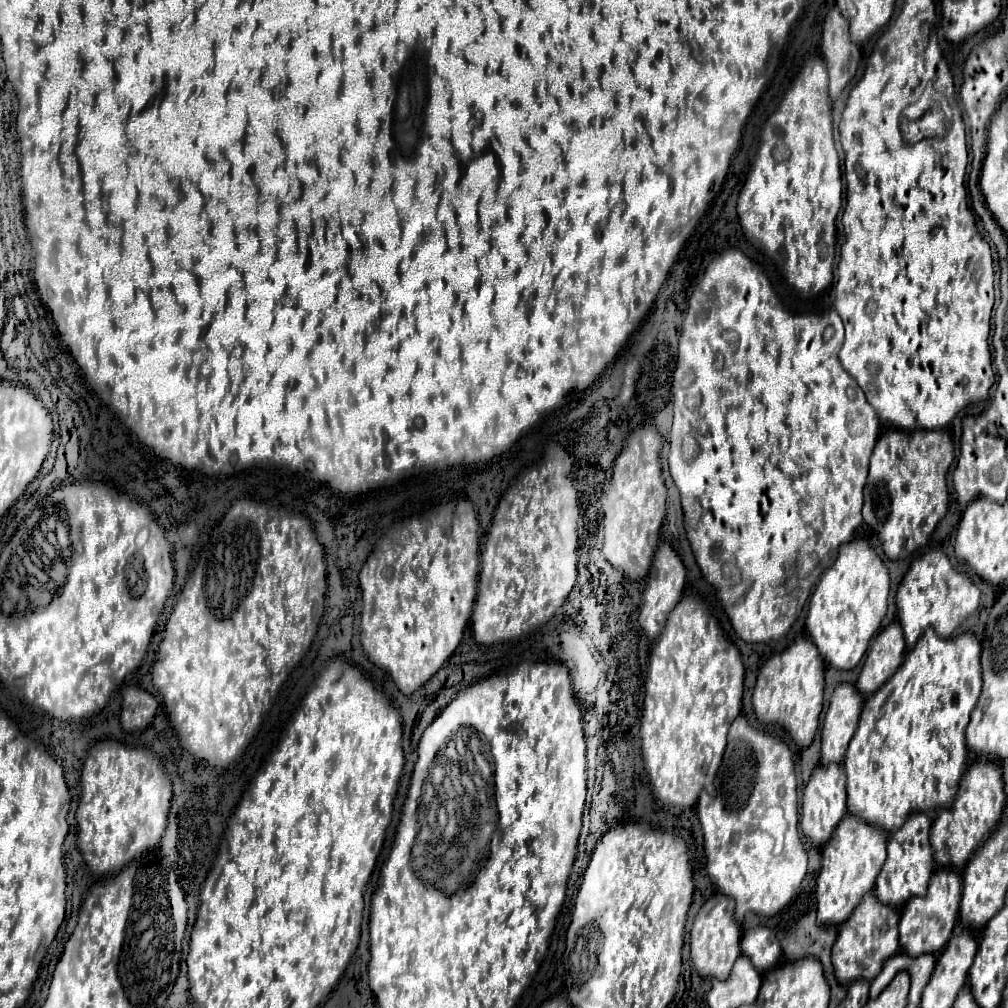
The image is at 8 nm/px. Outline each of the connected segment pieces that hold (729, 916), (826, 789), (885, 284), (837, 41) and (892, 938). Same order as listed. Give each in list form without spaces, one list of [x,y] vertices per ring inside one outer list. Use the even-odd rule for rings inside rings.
[[[715,894],[705,902],[693,922],[691,930],[691,960],[701,978],[725,980],[735,960],[741,956],[741,930],[733,918],[733,900],[723,894]]]
[[[829,764],[829,766],[817,766],[811,774],[809,784],[803,790],[803,810],[801,810],[801,830],[803,834],[813,842],[813,846],[823,848],[827,840],[831,838],[837,824],[847,816],[845,806],[847,794],[845,794],[845,772],[841,764]]]
[[[863,76],[859,80],[859,84],[851,90],[849,94],[849,100],[847,100],[847,106],[843,110],[843,118],[841,118],[841,124],[839,124],[839,132],[841,132],[841,144],[843,144],[843,150],[845,150],[845,178],[847,178],[847,206],[845,206],[845,214],[843,214],[843,226],[845,226],[845,244],[841,246],[841,260],[839,260],[839,280],[837,280],[837,286],[835,286],[835,310],[837,314],[841,316],[843,324],[845,324],[845,340],[843,340],[843,346],[839,350],[839,360],[843,364],[843,368],[859,382],[861,390],[865,392],[869,404],[875,408],[879,420],[883,424],[889,424],[893,428],[899,428],[899,430],[943,430],[951,424],[951,420],[957,416],[957,412],[961,412],[963,408],[971,406],[971,404],[979,404],[979,402],[985,402],[989,400],[989,390],[995,382],[995,374],[991,370],[991,352],[989,352],[989,344],[987,344],[987,338],[989,338],[989,320],[991,320],[991,310],[993,310],[993,256],[991,256],[991,248],[989,244],[983,240],[983,236],[979,234],[977,230],[977,224],[975,224],[975,215],[972,210],[969,210],[969,202],[967,196],[967,190],[965,186],[965,168],[967,168],[967,146],[965,146],[965,128],[949,128],[945,136],[941,138],[925,138],[921,140],[919,144],[915,144],[911,148],[911,144],[907,144],[903,140],[903,134],[901,134],[901,128],[891,128],[891,124],[895,124],[895,120],[901,120],[901,114],[903,114],[903,104],[895,104],[895,100],[883,100],[883,96],[891,96],[891,92],[887,92],[887,76],[879,76],[879,84],[871,84],[871,76]]]
[[[837,6],[829,10],[823,22],[821,52],[829,72],[829,94],[839,96],[857,74],[861,48],[857,44],[851,44],[849,22]]]
[[[869,892],[861,904],[855,908],[851,918],[839,926],[839,934],[833,946],[833,968],[835,968],[835,978],[839,984],[851,984],[855,980],[875,980],[875,976],[881,972],[883,964],[887,958],[895,956],[899,952],[899,912],[887,904],[879,904],[879,900]]]

